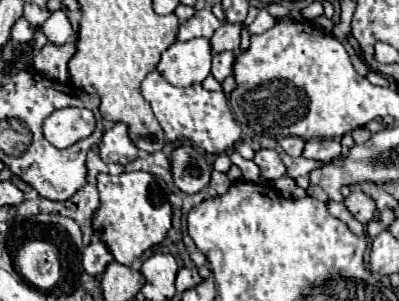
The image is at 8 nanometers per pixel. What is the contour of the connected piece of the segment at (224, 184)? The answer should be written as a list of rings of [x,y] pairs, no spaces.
[[[212,172],[212,180],[210,180],[210,188],[214,188],[216,190],[216,194],[222,194],[222,192],[226,192],[226,188],[230,188],[230,180],[228,180],[228,176],[224,174],[224,172]]]

